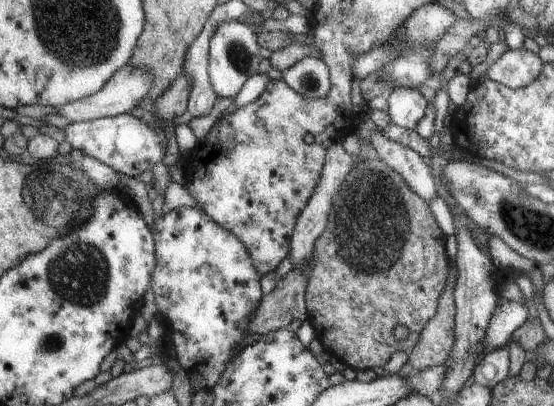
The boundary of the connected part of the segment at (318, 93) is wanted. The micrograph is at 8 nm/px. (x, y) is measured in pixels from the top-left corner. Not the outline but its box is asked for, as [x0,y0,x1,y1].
[281,57,331,97]

